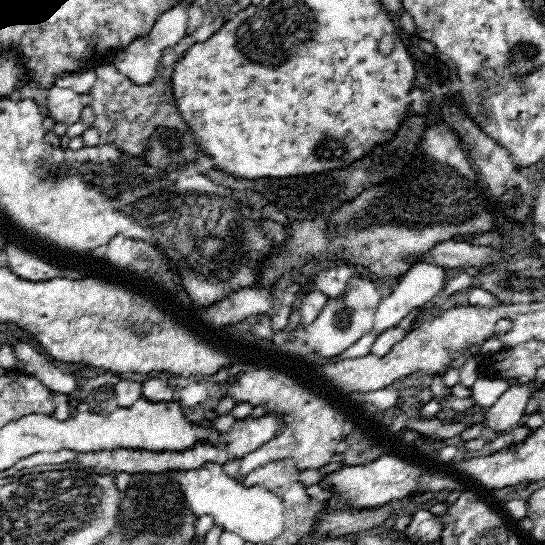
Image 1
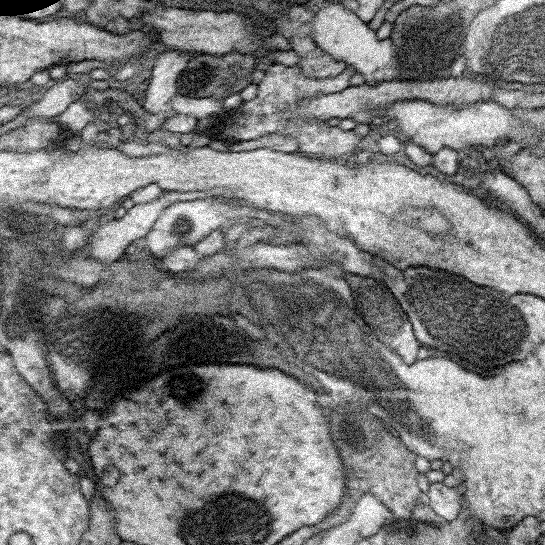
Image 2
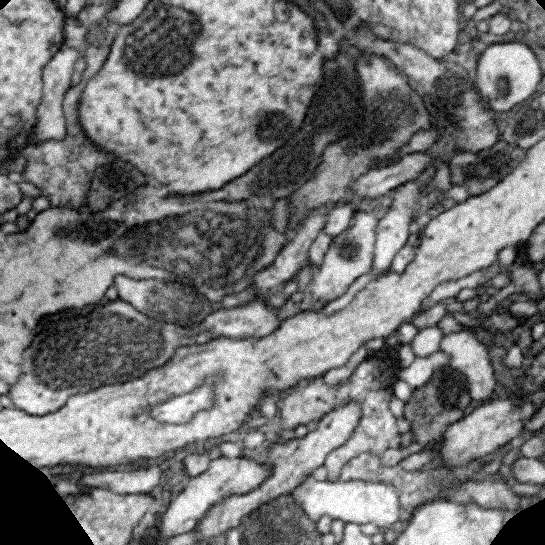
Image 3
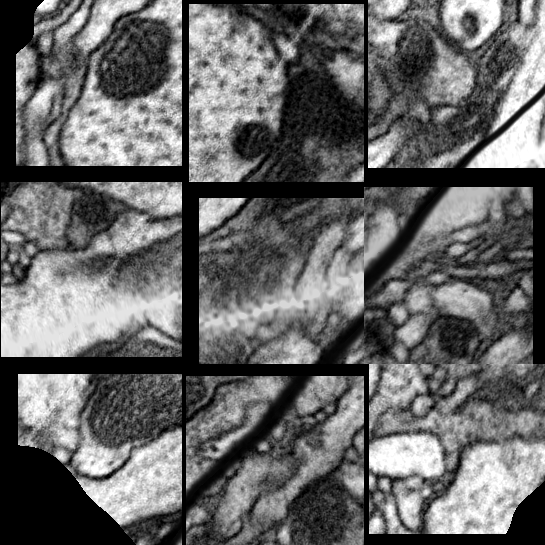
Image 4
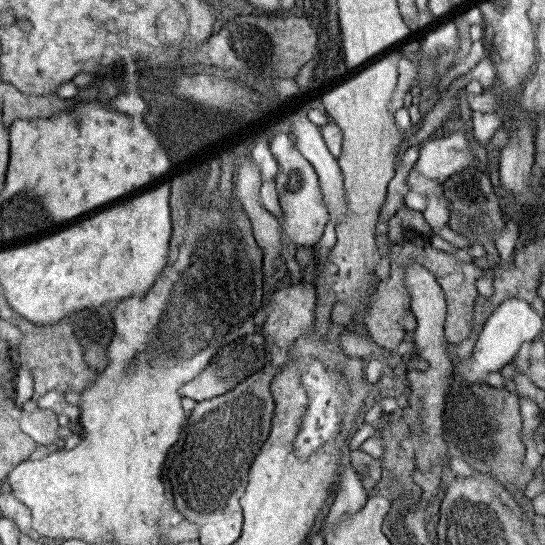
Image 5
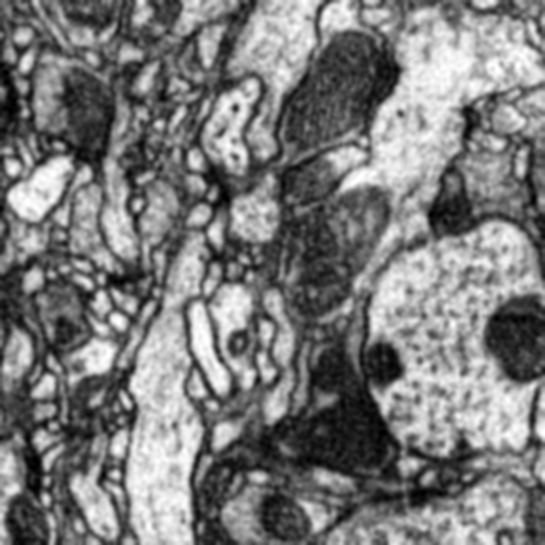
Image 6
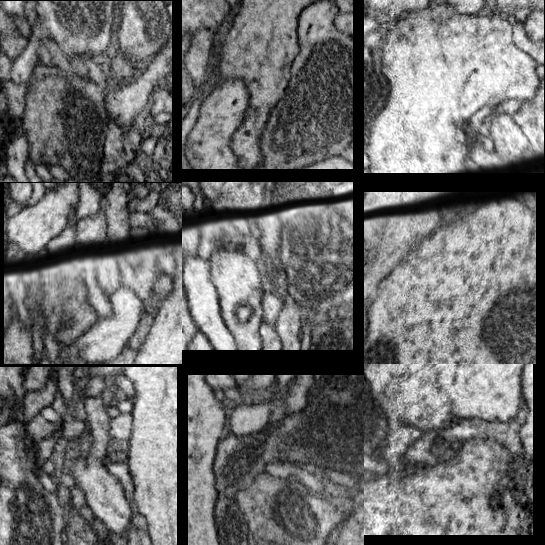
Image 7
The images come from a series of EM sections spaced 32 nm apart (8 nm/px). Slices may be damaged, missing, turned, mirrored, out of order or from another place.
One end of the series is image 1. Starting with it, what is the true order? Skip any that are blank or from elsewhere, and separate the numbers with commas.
1, 2, 3, 4, 5, 6, 7

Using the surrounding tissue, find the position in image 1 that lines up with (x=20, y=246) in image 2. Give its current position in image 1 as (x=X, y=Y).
(x=513, y=263)

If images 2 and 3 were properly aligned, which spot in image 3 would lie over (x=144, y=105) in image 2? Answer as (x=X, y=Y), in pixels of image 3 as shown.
(x=473, y=335)

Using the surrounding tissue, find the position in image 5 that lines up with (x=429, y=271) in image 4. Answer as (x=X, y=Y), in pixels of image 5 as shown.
(x=403, y=153)

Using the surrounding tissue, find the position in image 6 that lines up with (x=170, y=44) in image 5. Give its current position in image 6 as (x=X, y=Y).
(x=366, y=524)

